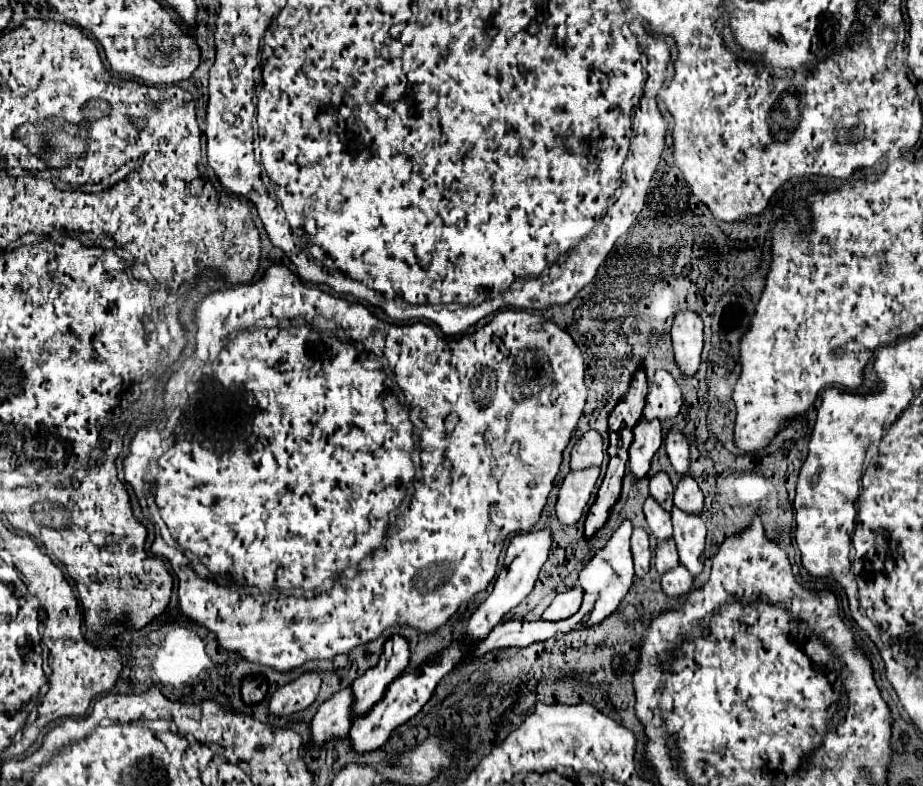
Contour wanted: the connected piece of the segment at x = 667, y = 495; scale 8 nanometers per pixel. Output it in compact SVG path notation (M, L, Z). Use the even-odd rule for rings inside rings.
M655 472L649 478L649 492L665 510L671 510L671 506L673 506L673 484L665 472Z

